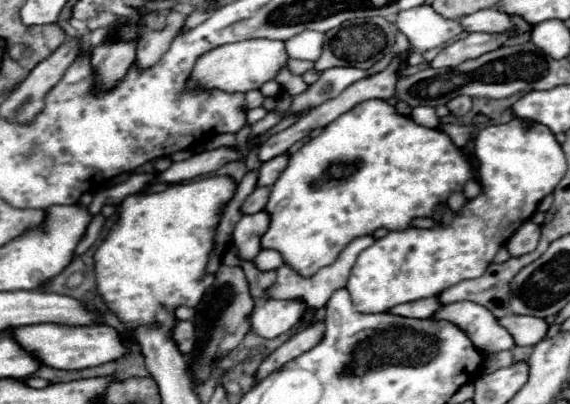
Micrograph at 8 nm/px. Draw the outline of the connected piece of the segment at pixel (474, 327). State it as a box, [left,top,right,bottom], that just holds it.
[433,301,515,355]

